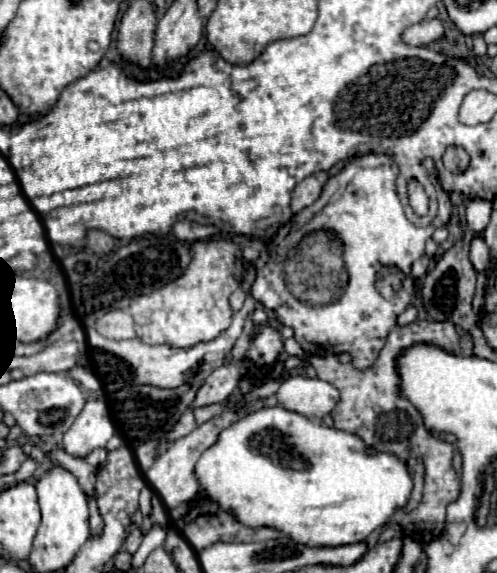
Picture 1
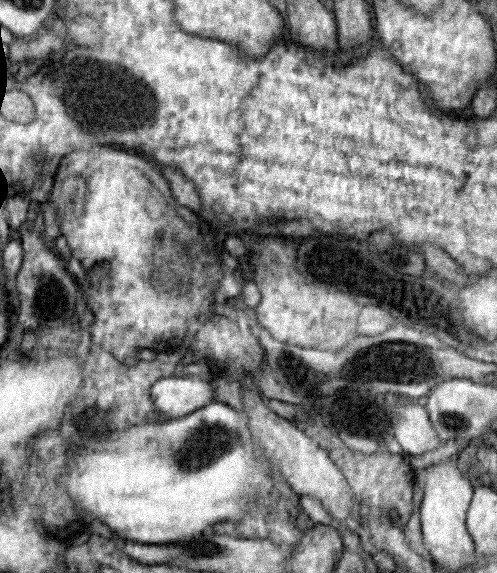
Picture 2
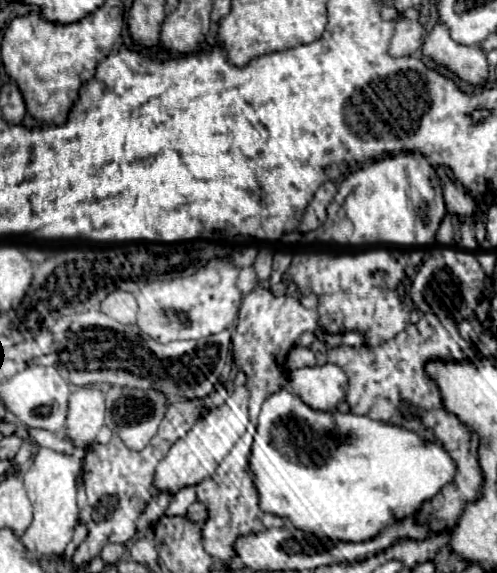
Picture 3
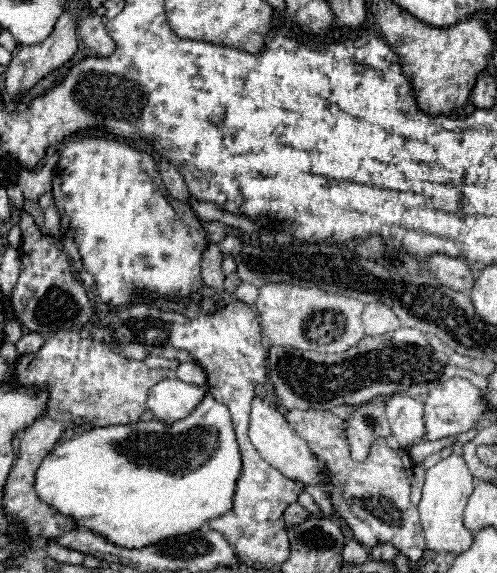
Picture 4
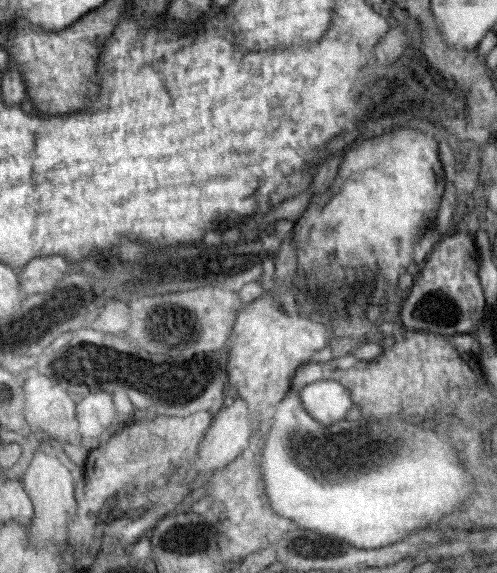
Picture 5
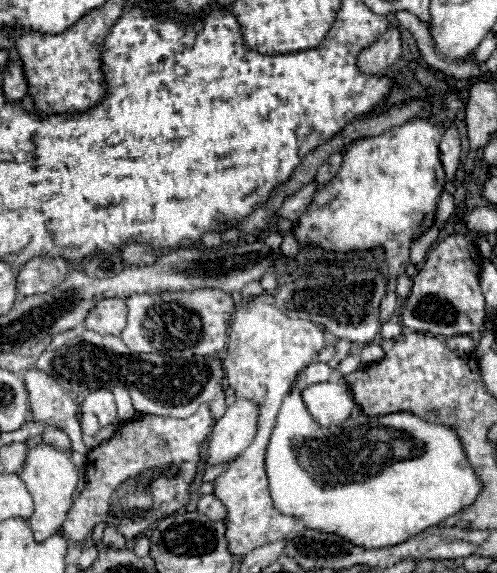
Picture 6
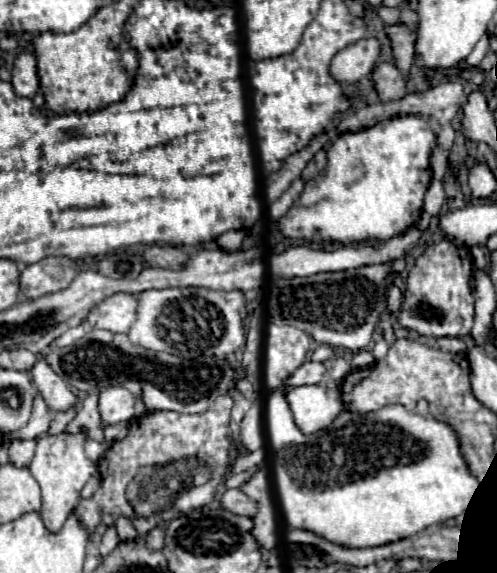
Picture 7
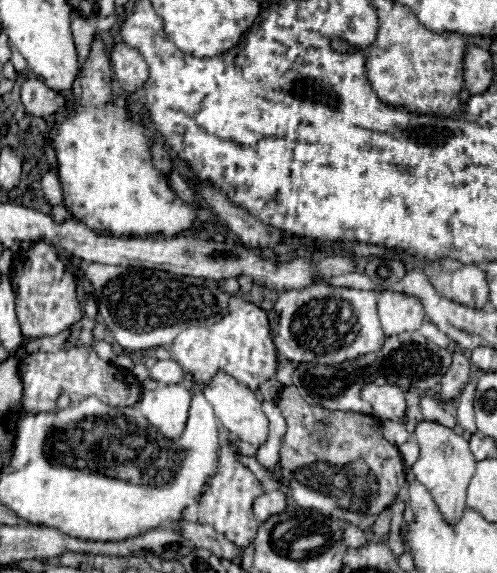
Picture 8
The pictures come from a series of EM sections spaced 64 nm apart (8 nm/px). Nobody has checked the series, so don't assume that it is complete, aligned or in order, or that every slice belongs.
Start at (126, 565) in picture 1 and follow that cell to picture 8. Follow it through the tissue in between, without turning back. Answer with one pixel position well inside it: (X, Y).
(381, 528)

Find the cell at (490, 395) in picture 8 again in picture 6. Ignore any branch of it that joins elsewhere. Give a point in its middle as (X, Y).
(3, 394)

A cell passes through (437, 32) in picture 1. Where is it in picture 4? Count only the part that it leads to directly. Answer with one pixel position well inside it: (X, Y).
(92, 32)

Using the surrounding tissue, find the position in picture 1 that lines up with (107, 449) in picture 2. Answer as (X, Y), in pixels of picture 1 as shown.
(384, 451)

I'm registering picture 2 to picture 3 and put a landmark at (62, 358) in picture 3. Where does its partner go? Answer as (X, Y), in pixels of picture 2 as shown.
(434, 372)

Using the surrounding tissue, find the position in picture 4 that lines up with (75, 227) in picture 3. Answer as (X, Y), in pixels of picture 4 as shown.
(421, 203)

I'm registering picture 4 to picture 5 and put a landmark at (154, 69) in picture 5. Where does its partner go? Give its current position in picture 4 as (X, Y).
(342, 69)

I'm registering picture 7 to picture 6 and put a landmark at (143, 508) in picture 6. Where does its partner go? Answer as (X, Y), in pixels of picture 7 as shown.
(156, 506)

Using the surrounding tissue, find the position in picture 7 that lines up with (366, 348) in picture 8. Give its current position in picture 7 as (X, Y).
(145, 346)

